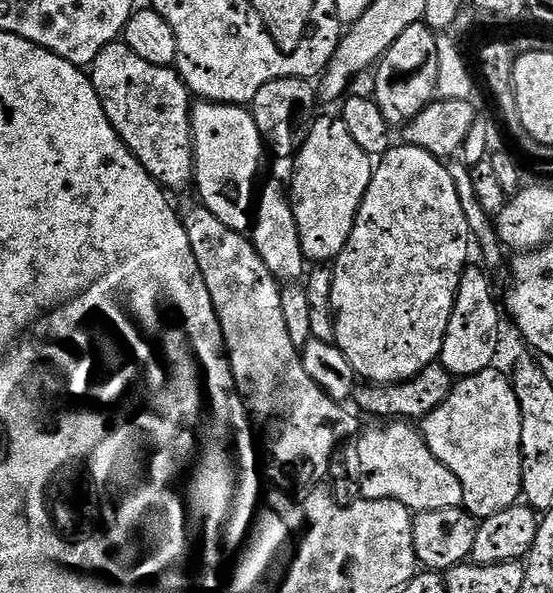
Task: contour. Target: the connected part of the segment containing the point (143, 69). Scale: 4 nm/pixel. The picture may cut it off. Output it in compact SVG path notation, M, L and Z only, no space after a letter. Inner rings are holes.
M124 41L111 42L101 50L91 70L91 81L105 105L105 115L117 129L121 141L133 151L144 168L158 185L168 191L181 190L192 183L195 176L195 147L192 134L191 98L147 98L145 90L155 84L155 64L143 60L143 56L135 56L131 47ZM135 98L135 102L133 102ZM141 102L141 130L137 134L129 134L129 112L139 108ZM140 147L141 150L133 150Z

